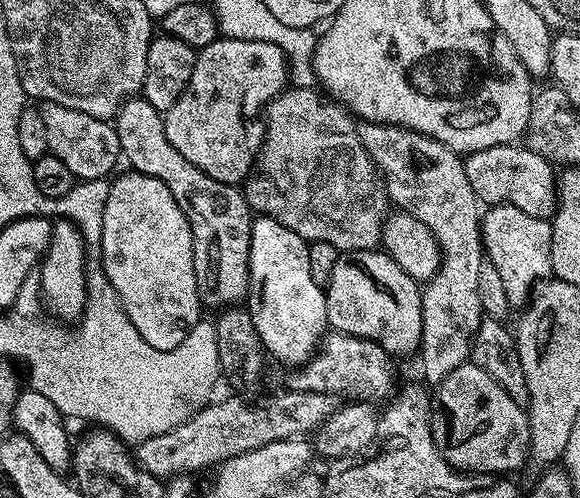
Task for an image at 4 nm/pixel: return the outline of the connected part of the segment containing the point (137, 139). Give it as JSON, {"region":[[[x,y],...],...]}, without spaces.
{"region":[[[134,95],[122,103],[117,110],[115,128],[121,157],[129,160],[128,168],[135,173],[151,175],[163,183],[167,183],[167,191],[175,195],[175,203],[187,215],[187,223],[191,227],[193,236],[193,258],[195,259],[195,275],[197,276],[197,289],[201,293],[201,300],[206,306],[218,307],[236,306],[244,302],[249,296],[249,248],[251,247],[251,226],[254,212],[249,208],[249,200],[238,186],[219,183],[219,179],[211,179],[195,163],[187,163],[175,147],[171,147],[171,139],[165,134],[165,118],[151,103],[145,101],[144,96]]]}

